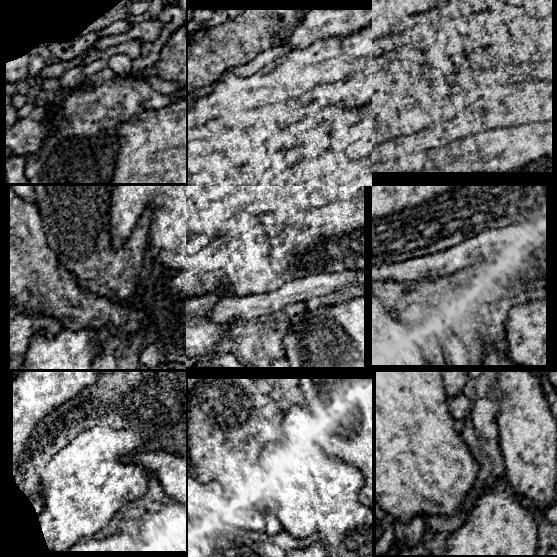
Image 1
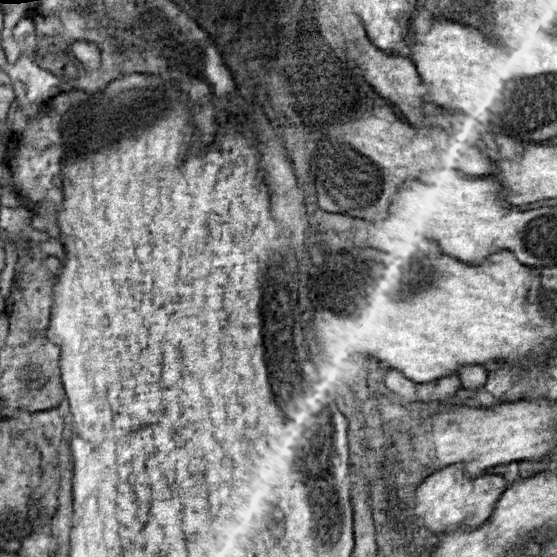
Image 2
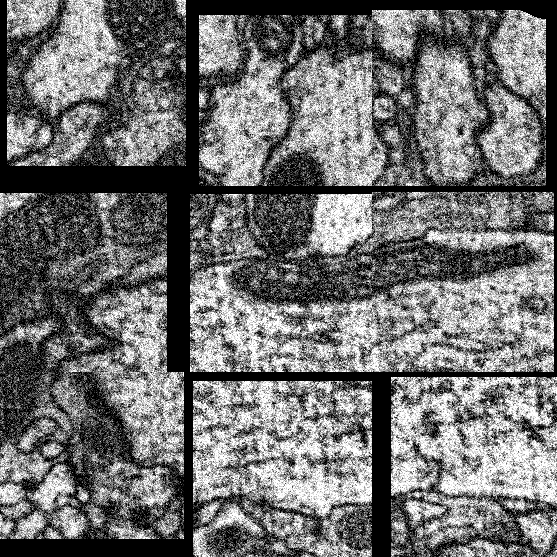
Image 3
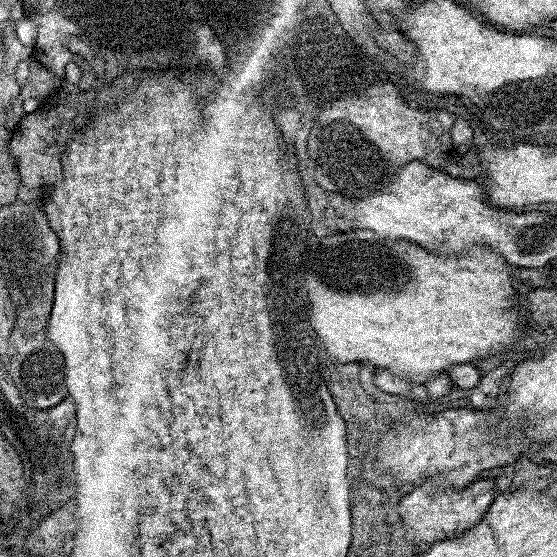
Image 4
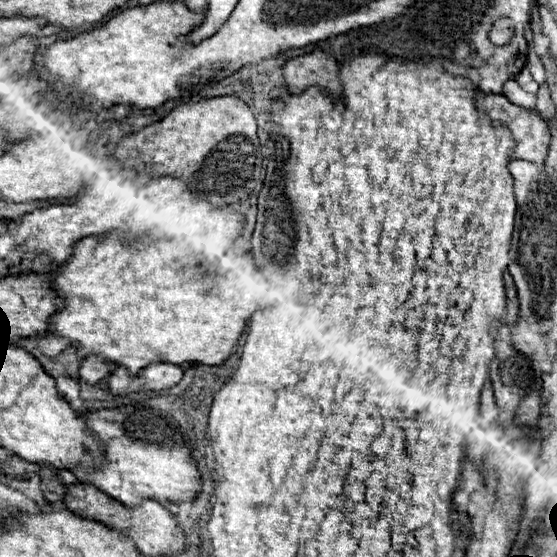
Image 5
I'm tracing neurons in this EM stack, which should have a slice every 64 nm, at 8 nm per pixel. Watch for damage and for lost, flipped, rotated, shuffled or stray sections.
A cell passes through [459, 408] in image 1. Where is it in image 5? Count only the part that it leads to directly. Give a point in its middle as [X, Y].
[94, 367]

